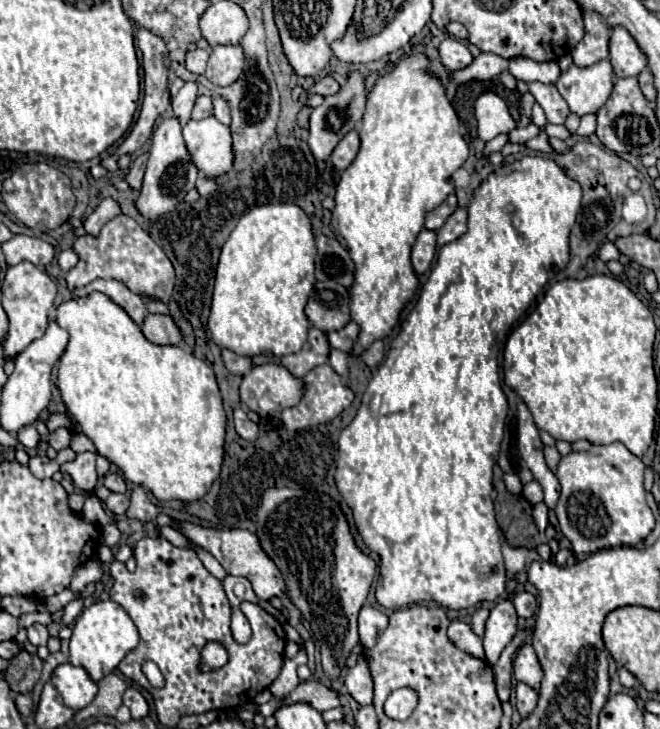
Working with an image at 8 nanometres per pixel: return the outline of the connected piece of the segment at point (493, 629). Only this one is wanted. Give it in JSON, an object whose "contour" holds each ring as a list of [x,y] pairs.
{"contour":[[[503,600],[491,610],[491,616],[487,620],[487,630],[483,636],[485,656],[487,656],[489,664],[495,664],[499,660],[499,654],[511,642],[515,632],[517,632],[515,606],[513,606],[513,602]]]}

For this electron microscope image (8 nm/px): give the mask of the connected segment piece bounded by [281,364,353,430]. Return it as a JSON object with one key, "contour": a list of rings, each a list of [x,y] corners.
{"contour":[[[329,364],[315,366],[309,374],[303,376],[303,384],[305,384],[305,388],[303,388],[305,392],[303,392],[301,402],[297,406],[285,408],[281,412],[281,422],[287,430],[301,430],[307,426],[317,426],[317,424],[329,422],[335,416],[339,416],[353,400],[353,392],[341,382],[341,378],[333,372],[333,368]]]}

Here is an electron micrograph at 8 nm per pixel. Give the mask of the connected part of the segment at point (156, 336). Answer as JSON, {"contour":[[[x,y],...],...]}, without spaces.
{"contour":[[[149,314],[141,326],[145,338],[153,344],[167,346],[167,344],[179,344],[183,340],[179,328],[175,326],[171,316],[163,314]]]}

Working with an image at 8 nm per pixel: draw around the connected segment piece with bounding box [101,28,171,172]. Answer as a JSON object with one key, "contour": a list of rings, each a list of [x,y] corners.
{"contour":[[[139,28],[137,46],[139,46],[139,50],[141,50],[141,54],[143,54],[143,84],[145,84],[145,88],[143,88],[143,104],[141,104],[139,118],[137,118],[135,126],[131,128],[131,132],[127,134],[127,138],[123,140],[123,144],[119,144],[119,148],[117,148],[113,154],[109,154],[107,158],[101,160],[101,166],[105,166],[109,172],[113,172],[113,170],[119,168],[119,166],[117,166],[117,158],[119,158],[119,156],[137,152],[137,150],[151,138],[153,126],[155,126],[157,118],[169,108],[169,98],[171,98],[171,96],[169,96],[169,54],[167,54],[165,42],[163,42],[159,36],[151,34],[149,30]]]}

